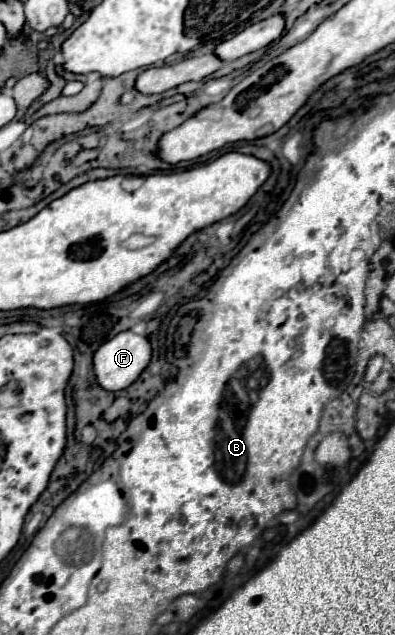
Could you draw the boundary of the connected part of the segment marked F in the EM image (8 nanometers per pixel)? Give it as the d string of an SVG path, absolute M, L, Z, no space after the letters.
M125 330L99 346L93 356L95 376L105 390L123 390L131 386L151 360L151 344L147 336Z

